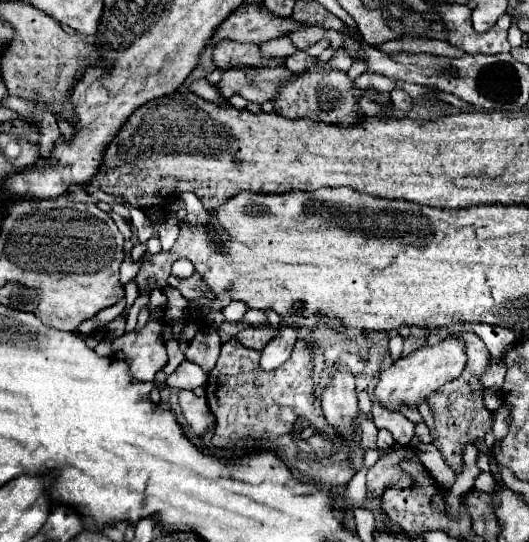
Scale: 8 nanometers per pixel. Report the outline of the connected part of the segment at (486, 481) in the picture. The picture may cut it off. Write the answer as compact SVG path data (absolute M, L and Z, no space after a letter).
M482 473L478 479L476 479L476 483L474 483L474 487L476 489L480 489L480 491L496 491L498 489L498 481L496 481L496 477L492 475L492 473Z

